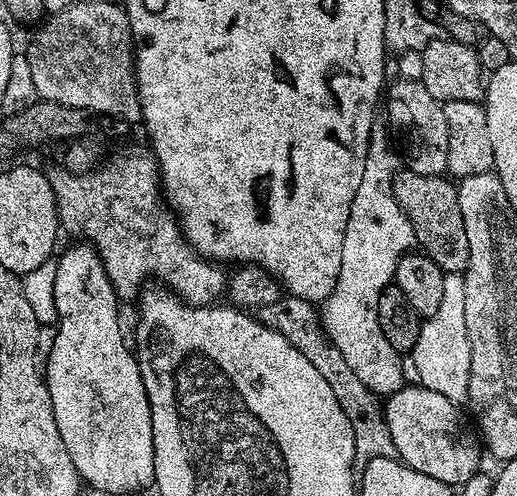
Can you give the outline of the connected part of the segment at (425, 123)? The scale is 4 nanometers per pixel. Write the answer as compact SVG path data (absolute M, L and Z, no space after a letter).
M420 79L397 80L388 85L383 96L383 112L389 115L388 123L405 131L405 144L409 147L408 171L428 176L445 176L448 173L448 124L442 101L427 90Z

